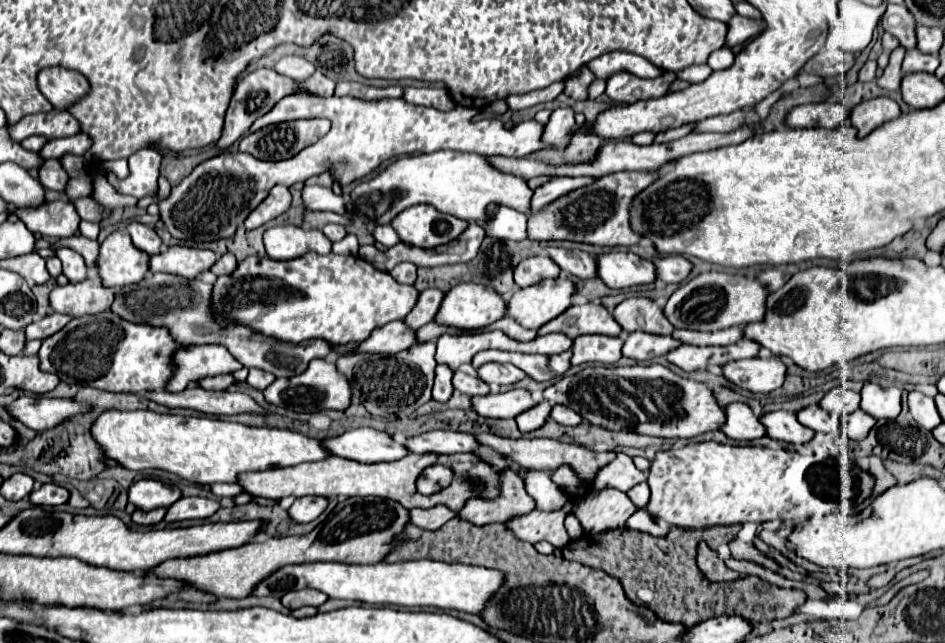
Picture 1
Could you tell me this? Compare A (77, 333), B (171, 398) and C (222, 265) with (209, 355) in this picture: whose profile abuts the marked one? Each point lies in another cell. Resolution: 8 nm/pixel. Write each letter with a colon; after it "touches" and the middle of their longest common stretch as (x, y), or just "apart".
A: touches (170, 365)
B: touches (179, 391)
C: apart

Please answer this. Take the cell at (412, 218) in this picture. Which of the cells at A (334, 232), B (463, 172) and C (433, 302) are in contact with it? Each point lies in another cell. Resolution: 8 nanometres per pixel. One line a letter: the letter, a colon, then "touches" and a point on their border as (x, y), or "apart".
A: apart
B: touches (433, 207)
C: apart

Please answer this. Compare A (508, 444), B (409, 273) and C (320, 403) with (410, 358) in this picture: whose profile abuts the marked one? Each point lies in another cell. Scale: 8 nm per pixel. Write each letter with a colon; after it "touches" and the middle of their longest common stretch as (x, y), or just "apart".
A: apart
B: apart
C: touches (342, 376)

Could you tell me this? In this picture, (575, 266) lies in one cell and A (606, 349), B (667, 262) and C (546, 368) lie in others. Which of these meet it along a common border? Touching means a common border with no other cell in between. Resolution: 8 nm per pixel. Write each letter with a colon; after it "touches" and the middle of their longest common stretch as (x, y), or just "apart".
A: apart
B: apart
C: apart

